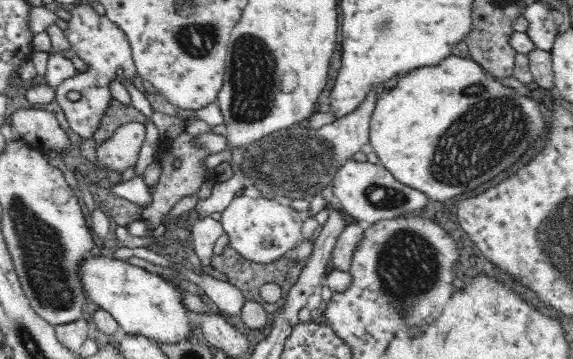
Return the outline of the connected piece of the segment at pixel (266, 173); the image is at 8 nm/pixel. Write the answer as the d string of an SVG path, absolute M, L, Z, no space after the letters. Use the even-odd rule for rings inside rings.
M373 91L367 101L363 103L357 111L353 111L349 115L339 118L336 122L329 126L323 127L307 127L305 124L298 125L292 129L285 128L275 131L257 141L253 140L248 144L239 146L238 157L236 158L236 168L241 170L246 182L263 196L263 199L278 200L287 202L288 200L299 199L315 199L315 195L319 195L323 188L333 184L335 175L339 173L341 167L350 161L353 155L357 153L367 152L370 145L370 120L373 110L376 107L375 91Z

